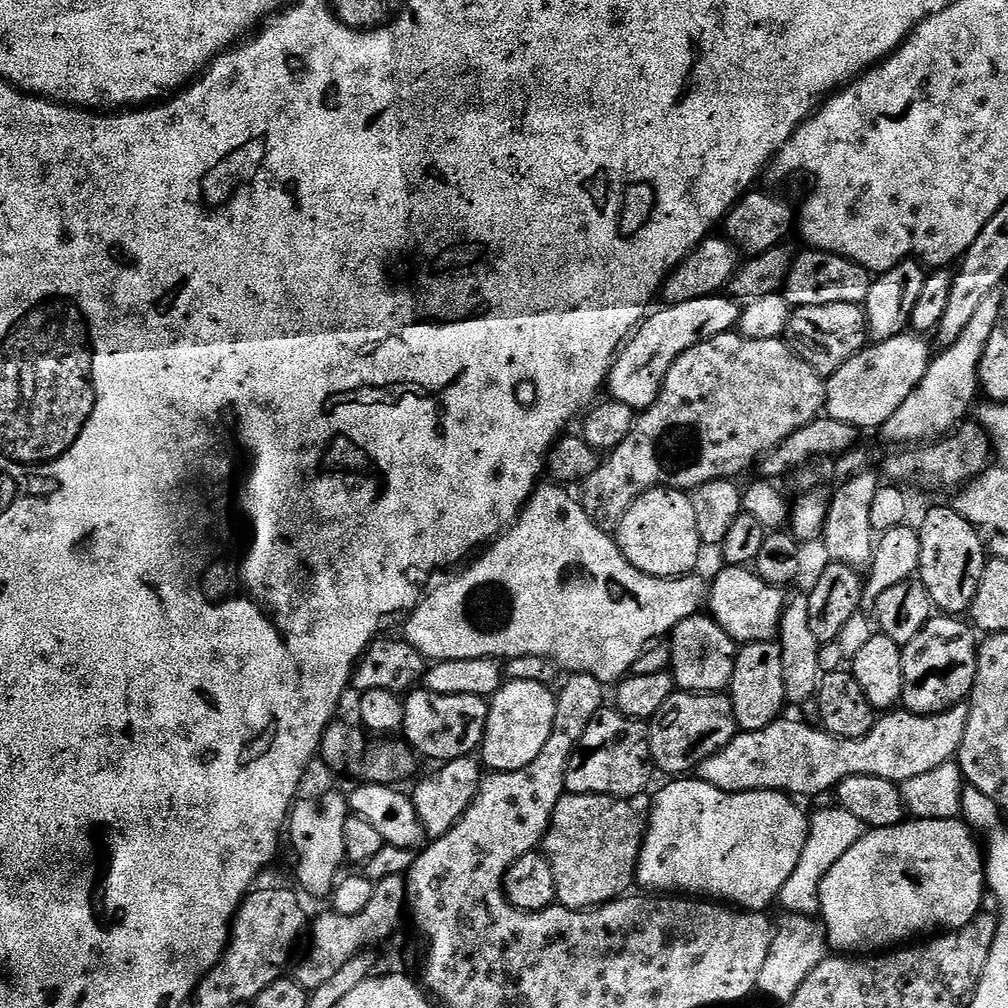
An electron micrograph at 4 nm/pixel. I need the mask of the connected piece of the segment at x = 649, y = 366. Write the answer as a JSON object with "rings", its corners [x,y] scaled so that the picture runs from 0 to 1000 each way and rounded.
{"rings":[[[711,292],[688,296],[688,300],[664,302],[656,307],[656,310],[648,309],[627,330],[603,372],[602,392],[632,407],[641,406],[651,398],[661,371],[665,371],[665,363],[669,363],[681,347],[712,331],[727,328],[733,322],[736,302],[721,292]]]}

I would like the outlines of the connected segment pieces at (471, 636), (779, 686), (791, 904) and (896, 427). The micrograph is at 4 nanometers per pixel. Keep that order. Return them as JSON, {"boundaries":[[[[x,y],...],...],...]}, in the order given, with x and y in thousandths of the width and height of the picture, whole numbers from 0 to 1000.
{"boundaries":[[[[551,479],[542,480],[533,483],[516,515],[483,541],[457,571],[414,598],[404,612],[400,634],[429,657],[462,653],[500,657],[515,651],[537,651],[552,656],[561,668],[588,671],[600,681],[610,680],[626,668],[640,643],[662,632],[673,617],[691,610],[701,600],[703,576],[694,569],[666,575],[642,571],[618,552],[610,535],[583,513],[572,493],[570,496]]],[[[770,635],[735,639],[730,644],[728,669],[724,680],[730,721],[734,726],[760,724],[769,714],[779,709],[780,673],[776,665],[776,645]]],[[[832,800],[813,802],[810,807],[805,807],[802,818],[802,834],[796,843],[796,851],[792,851],[792,859],[788,859],[788,867],[780,871],[780,879],[776,879],[772,890],[773,900],[778,900],[781,906],[791,909],[809,910],[813,904],[813,880],[815,871],[823,867],[823,859],[857,830],[859,819],[855,812],[847,812],[843,804]]],[[[989,288],[978,292],[974,300],[958,323],[954,327],[954,335],[946,339],[946,343],[936,346],[926,352],[909,386],[899,395],[895,403],[879,416],[875,431],[889,442],[909,442],[914,438],[928,438],[945,429],[961,416],[960,408],[973,388],[971,377],[971,360],[974,359],[975,347],[993,320],[992,309],[996,306],[995,289]]]]}

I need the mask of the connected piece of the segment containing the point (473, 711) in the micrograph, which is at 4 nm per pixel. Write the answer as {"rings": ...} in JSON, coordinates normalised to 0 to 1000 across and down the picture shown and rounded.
{"rings":[[[417,681],[400,691],[399,730],[418,751],[432,756],[469,749],[479,739],[485,695],[466,688],[431,688]]]}

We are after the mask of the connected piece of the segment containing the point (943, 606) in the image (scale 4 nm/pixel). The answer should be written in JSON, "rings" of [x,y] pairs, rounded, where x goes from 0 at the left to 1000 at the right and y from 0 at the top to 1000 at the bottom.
{"rings":[[[943,502],[925,504],[911,520],[914,556],[911,574],[919,581],[926,600],[937,609],[956,609],[963,604],[982,555],[973,525],[967,524]]]}

